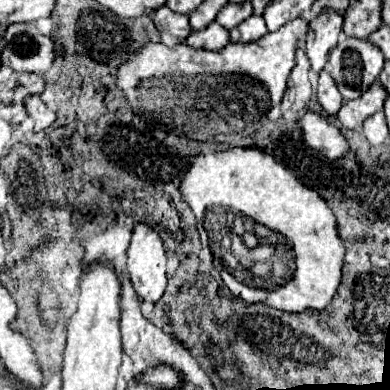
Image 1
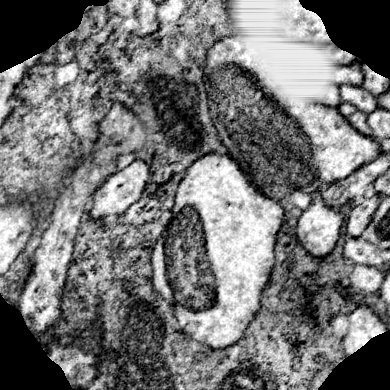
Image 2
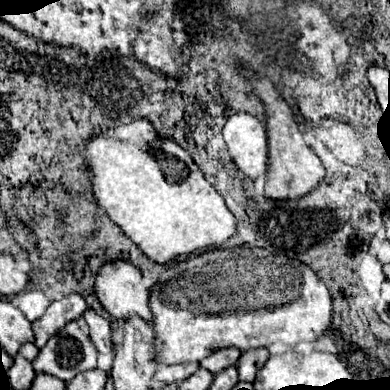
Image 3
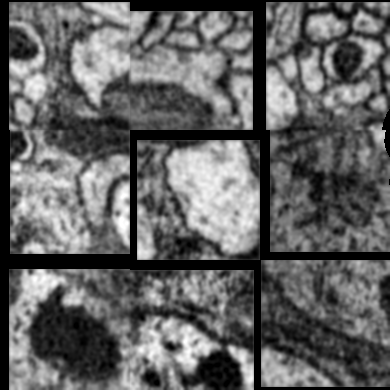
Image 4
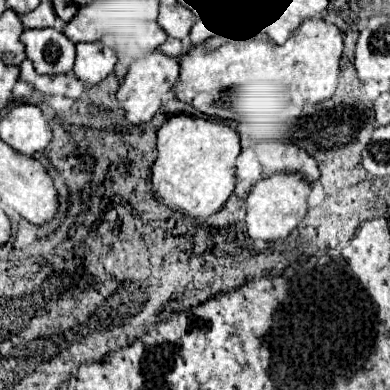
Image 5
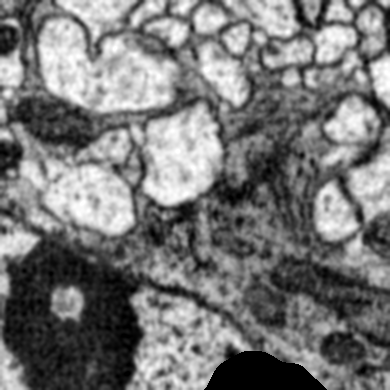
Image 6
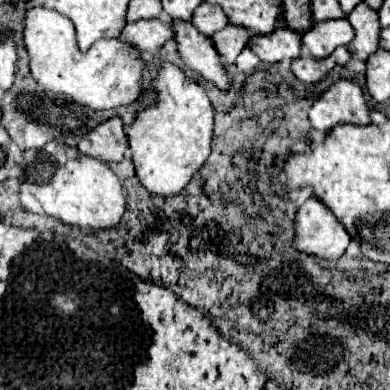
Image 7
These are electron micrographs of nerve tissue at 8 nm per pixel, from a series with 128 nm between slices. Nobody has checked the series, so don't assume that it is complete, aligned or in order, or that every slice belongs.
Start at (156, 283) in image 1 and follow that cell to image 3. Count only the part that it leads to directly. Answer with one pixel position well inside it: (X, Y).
(244, 133)

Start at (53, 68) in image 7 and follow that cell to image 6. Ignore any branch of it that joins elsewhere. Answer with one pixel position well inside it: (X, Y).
(134, 74)

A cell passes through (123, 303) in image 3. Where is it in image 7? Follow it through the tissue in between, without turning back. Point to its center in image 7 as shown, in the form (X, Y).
(195, 49)

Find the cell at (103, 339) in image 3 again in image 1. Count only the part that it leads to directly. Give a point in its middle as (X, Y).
(329, 98)

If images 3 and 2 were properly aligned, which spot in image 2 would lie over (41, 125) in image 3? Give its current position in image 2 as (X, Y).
(217, 362)

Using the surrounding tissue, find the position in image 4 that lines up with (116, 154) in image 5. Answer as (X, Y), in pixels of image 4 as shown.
(283, 146)

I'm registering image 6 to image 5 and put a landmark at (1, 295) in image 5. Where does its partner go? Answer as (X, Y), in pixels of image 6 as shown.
(388, 295)

